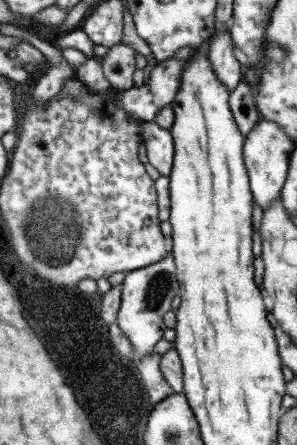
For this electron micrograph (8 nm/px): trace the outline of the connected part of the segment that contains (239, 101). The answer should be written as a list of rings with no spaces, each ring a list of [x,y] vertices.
[[[242,81],[228,95],[228,107],[238,131],[245,136],[261,117],[254,103],[254,85]]]

